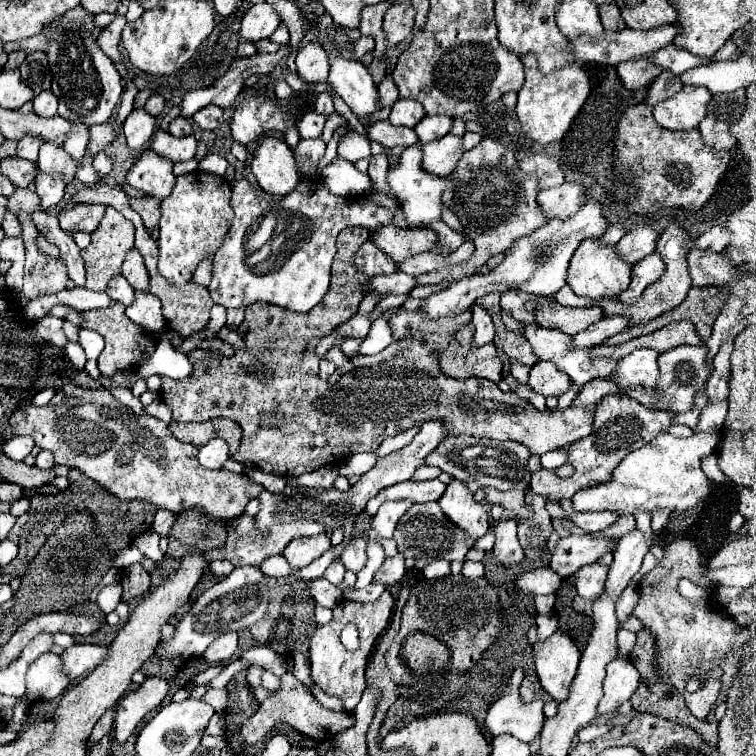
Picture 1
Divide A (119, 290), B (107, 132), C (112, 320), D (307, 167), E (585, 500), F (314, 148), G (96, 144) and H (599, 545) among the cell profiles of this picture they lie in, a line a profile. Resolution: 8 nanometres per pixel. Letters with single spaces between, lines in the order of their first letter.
A
B G
C
D F
E
H

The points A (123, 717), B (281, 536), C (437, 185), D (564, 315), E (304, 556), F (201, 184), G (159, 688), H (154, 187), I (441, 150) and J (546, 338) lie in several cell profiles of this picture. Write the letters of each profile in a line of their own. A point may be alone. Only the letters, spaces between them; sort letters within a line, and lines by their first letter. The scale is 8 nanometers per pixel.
A G
B
C
D
E
F
H
I
J

